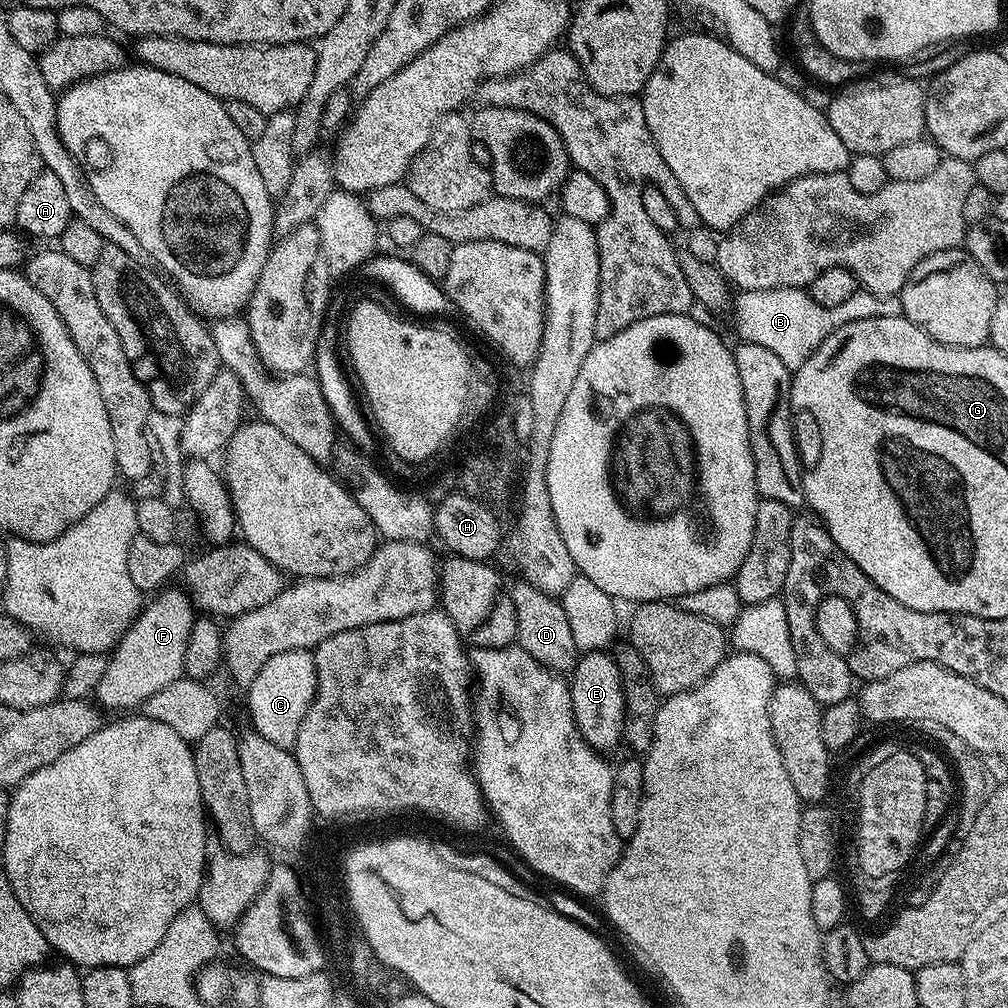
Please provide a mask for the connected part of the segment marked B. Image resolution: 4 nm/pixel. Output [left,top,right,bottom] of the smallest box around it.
[734,288,903,370]

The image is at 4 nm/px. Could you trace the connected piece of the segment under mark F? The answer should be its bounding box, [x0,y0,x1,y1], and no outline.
[94,587,198,709]

